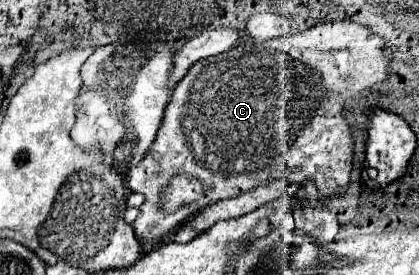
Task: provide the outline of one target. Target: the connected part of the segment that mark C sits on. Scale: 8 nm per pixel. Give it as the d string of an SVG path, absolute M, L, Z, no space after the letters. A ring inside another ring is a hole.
M355 21L319 23L305 33L277 37L265 43L239 43L225 53L197 61L175 85L149 153L127 173L129 189L145 195L145 203L139 207L139 215L133 221L135 237L157 243L163 235L191 217L191 213L197 213L221 199L247 193L273 179L287 179L295 183L313 179L321 195L345 193L353 171L355 145L353 131L343 109L349 105L349 99L387 81L389 75L393 73L389 69L389 57L385 55L385 39ZM173 173L193 173L193 177L201 177L201 181L205 181L205 197L185 209L179 209L173 217L161 217L161 213L157 213L157 193L161 193L161 185L165 185Z

